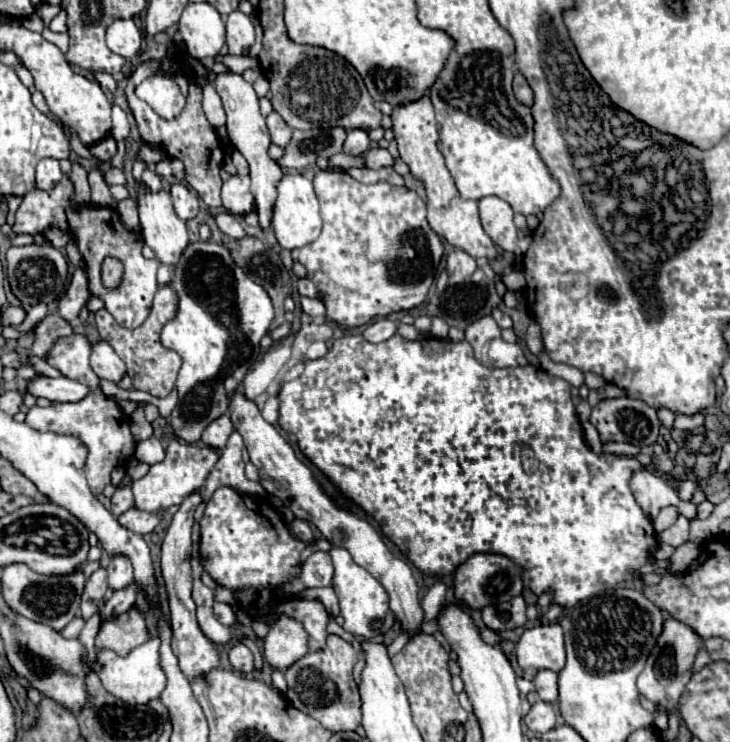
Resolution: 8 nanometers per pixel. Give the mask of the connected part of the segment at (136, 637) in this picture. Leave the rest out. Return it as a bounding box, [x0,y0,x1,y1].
[95,608,149,656]

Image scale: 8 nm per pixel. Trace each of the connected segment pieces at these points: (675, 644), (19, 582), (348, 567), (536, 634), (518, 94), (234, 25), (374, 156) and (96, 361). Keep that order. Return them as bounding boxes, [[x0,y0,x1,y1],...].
[[637,618,703,710],[3,564,85,630],[331,548,395,638],[515,624,565,672],[513,74,533,106],[227,10,255,56],[365,148,395,170],[91,340,125,384]]

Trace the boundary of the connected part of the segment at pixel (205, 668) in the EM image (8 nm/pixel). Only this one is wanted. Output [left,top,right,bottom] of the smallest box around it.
[161,492,219,678]

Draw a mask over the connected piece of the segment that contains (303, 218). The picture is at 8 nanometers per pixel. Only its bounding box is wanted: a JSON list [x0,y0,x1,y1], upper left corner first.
[273,174,321,248]

